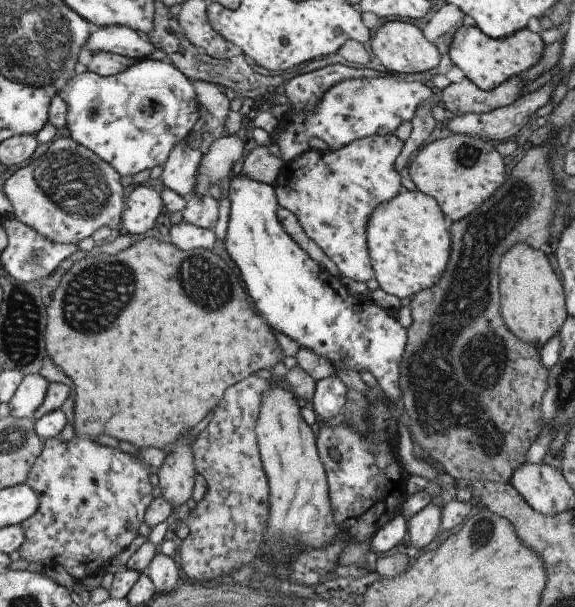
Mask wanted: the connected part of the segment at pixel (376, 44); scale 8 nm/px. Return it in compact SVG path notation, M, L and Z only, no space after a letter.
M396 20L386 23L374 34L372 52L377 62L381 62L390 72L398 74L420 74L438 67L441 60L438 48L426 40L422 30L410 22Z

